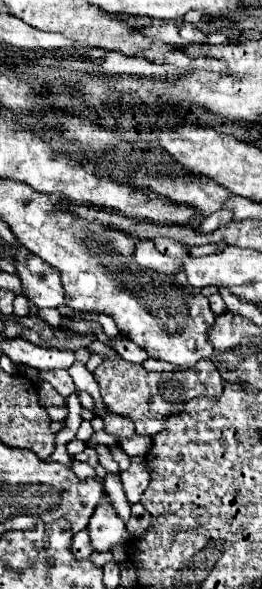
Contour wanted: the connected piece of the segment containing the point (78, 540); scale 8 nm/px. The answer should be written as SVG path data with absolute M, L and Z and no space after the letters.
M83 529L81 533L75 535L73 539L73 555L77 559L87 559L91 555L91 541L89 541L89 535L87 535L87 529Z

